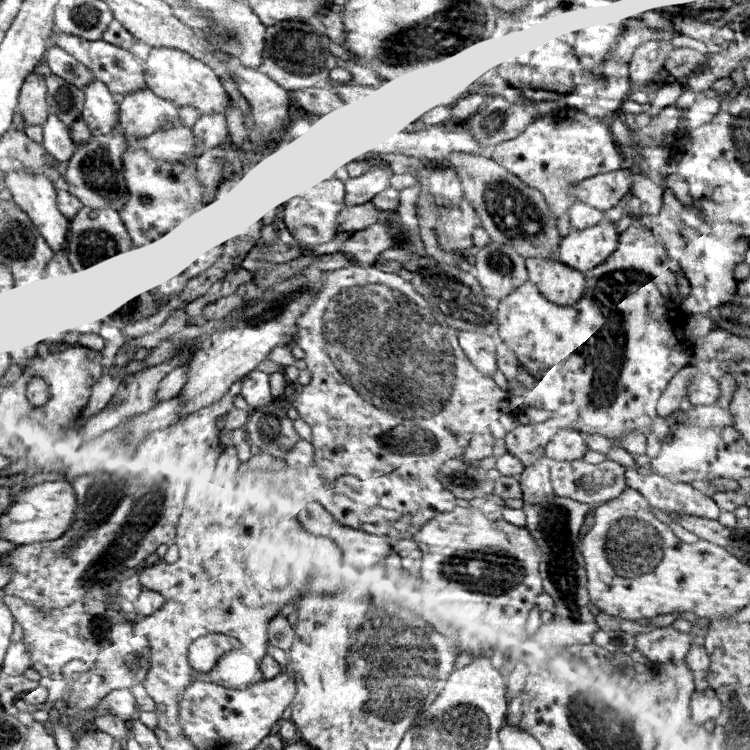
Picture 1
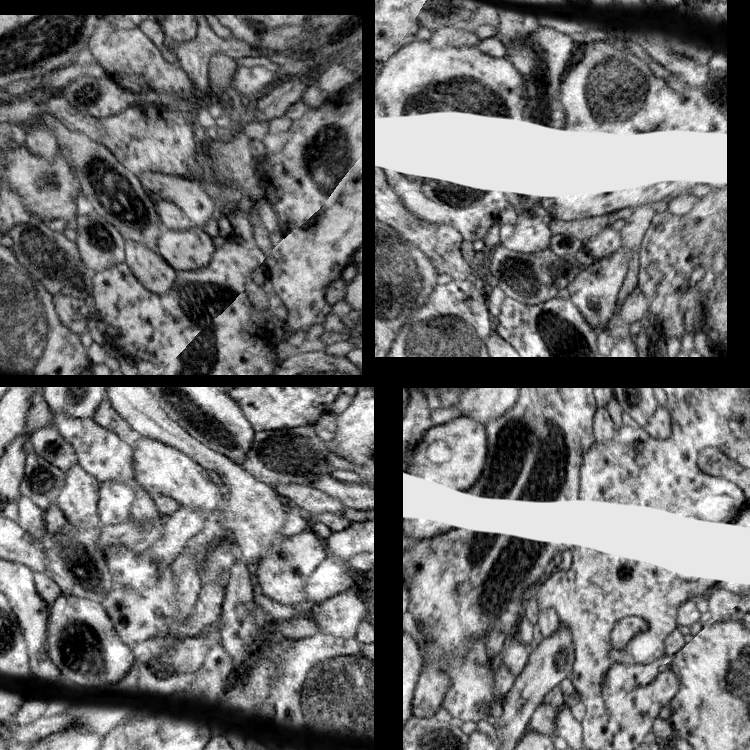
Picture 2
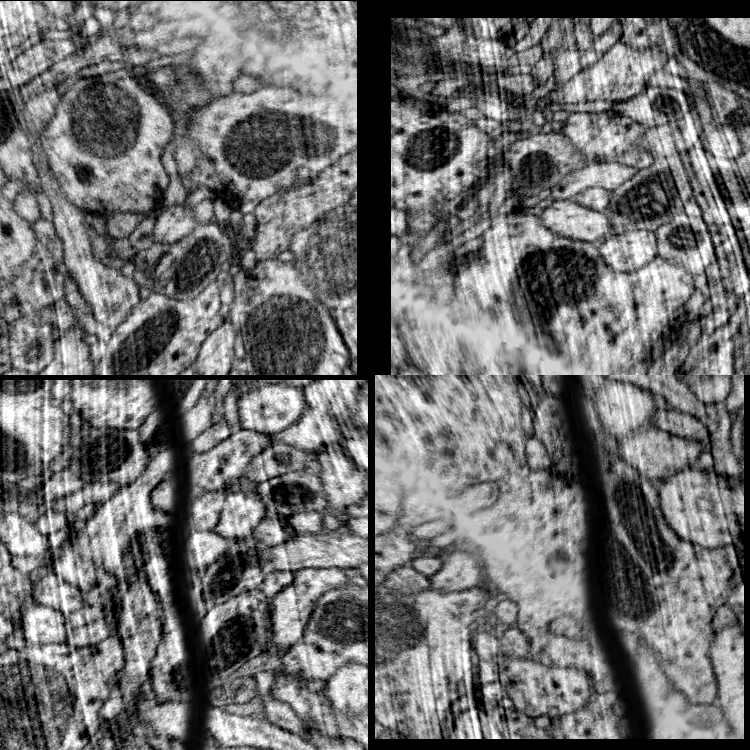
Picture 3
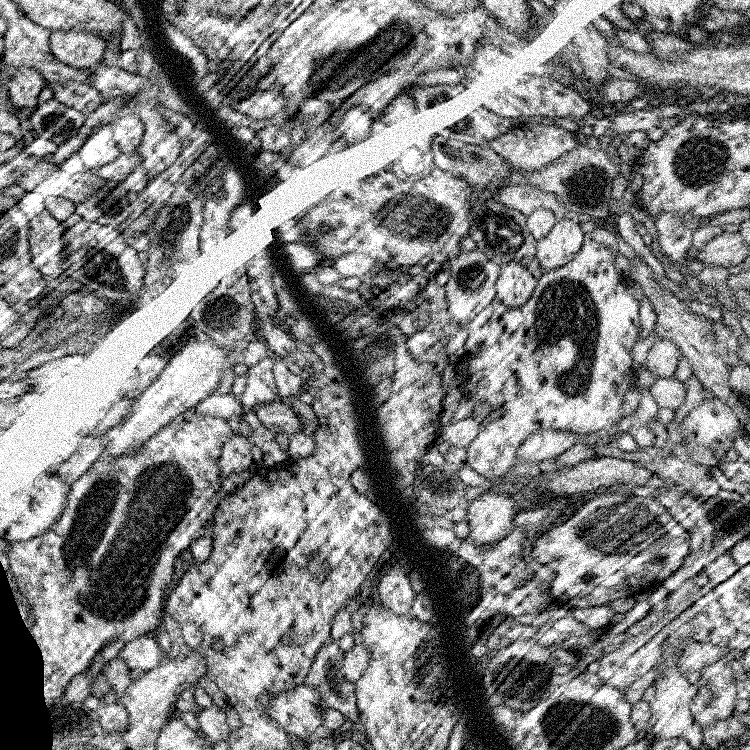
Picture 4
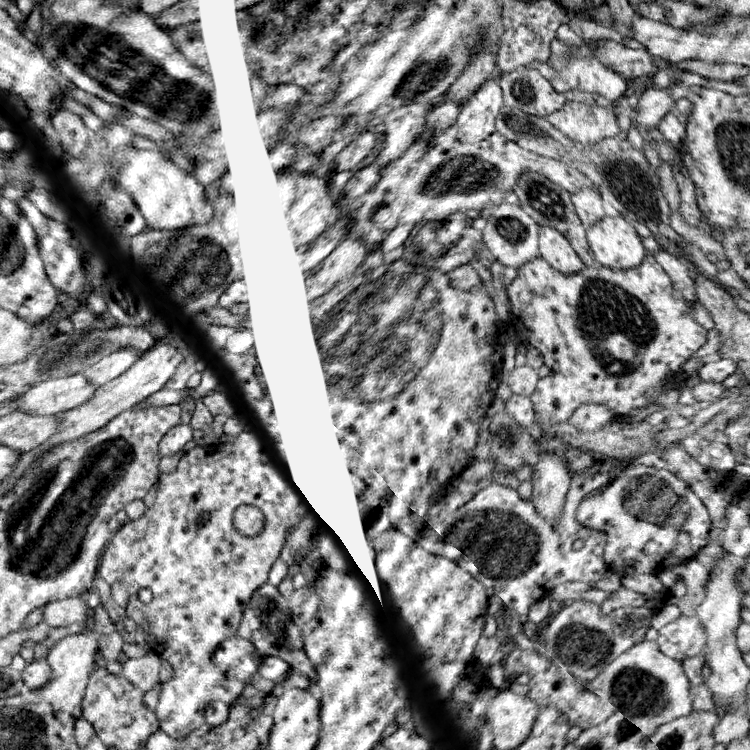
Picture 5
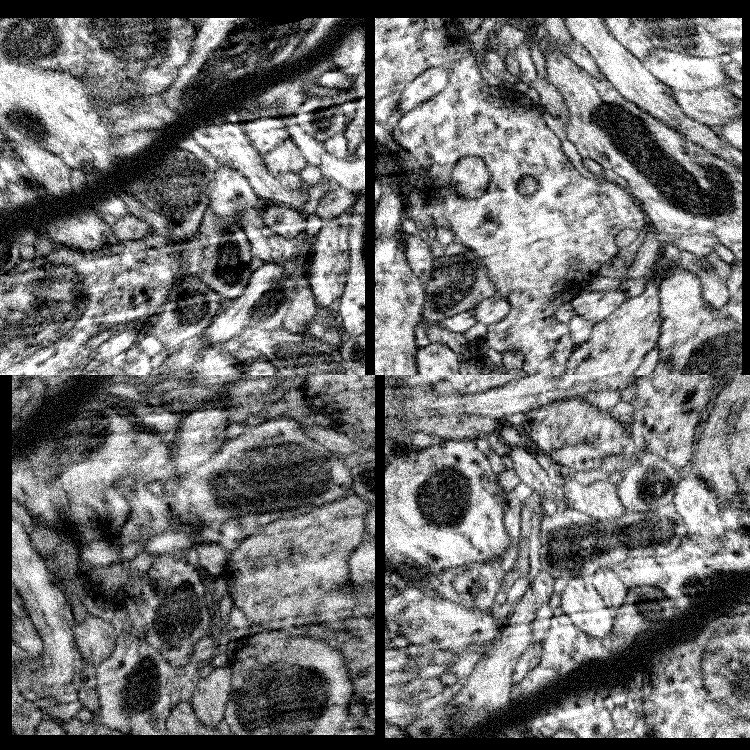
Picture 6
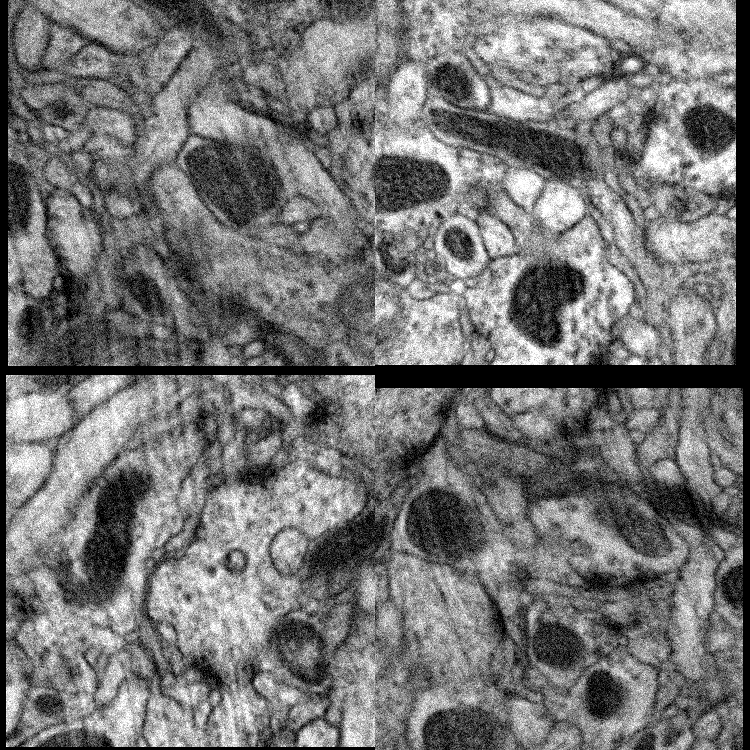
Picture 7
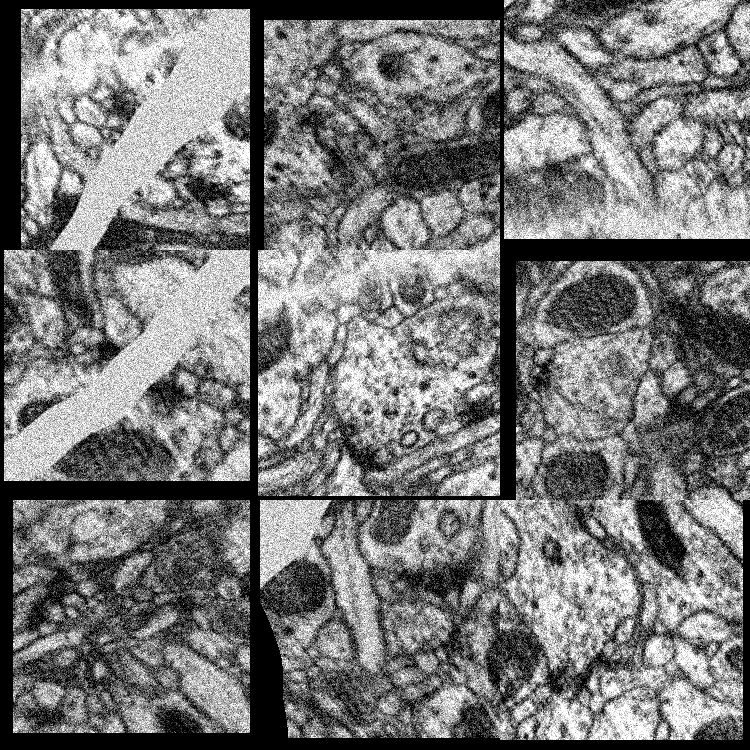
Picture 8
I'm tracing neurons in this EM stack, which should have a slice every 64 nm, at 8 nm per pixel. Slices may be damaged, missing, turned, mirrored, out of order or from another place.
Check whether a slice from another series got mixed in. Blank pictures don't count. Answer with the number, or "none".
none

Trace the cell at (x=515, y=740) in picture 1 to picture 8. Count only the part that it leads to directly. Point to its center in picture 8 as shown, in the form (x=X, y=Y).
(x=521, y=464)

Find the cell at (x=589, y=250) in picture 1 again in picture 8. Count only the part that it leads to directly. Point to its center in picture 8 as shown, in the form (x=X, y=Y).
(x=406, y=225)

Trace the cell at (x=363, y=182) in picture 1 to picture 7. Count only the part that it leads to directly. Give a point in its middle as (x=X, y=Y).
(x=368, y=97)

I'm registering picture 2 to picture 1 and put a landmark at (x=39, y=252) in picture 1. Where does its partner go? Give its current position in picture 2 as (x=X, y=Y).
(x=18, y=643)

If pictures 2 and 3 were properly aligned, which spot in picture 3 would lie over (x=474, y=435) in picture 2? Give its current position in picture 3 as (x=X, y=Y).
(x=666, y=487)

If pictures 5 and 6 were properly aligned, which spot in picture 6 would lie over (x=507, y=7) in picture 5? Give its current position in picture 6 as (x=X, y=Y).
(x=700, y=383)

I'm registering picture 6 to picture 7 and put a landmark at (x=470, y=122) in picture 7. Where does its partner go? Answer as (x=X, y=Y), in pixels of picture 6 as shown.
(x=639, y=527)

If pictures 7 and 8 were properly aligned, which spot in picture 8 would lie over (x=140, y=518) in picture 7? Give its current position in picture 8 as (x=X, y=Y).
(x=628, y=510)

